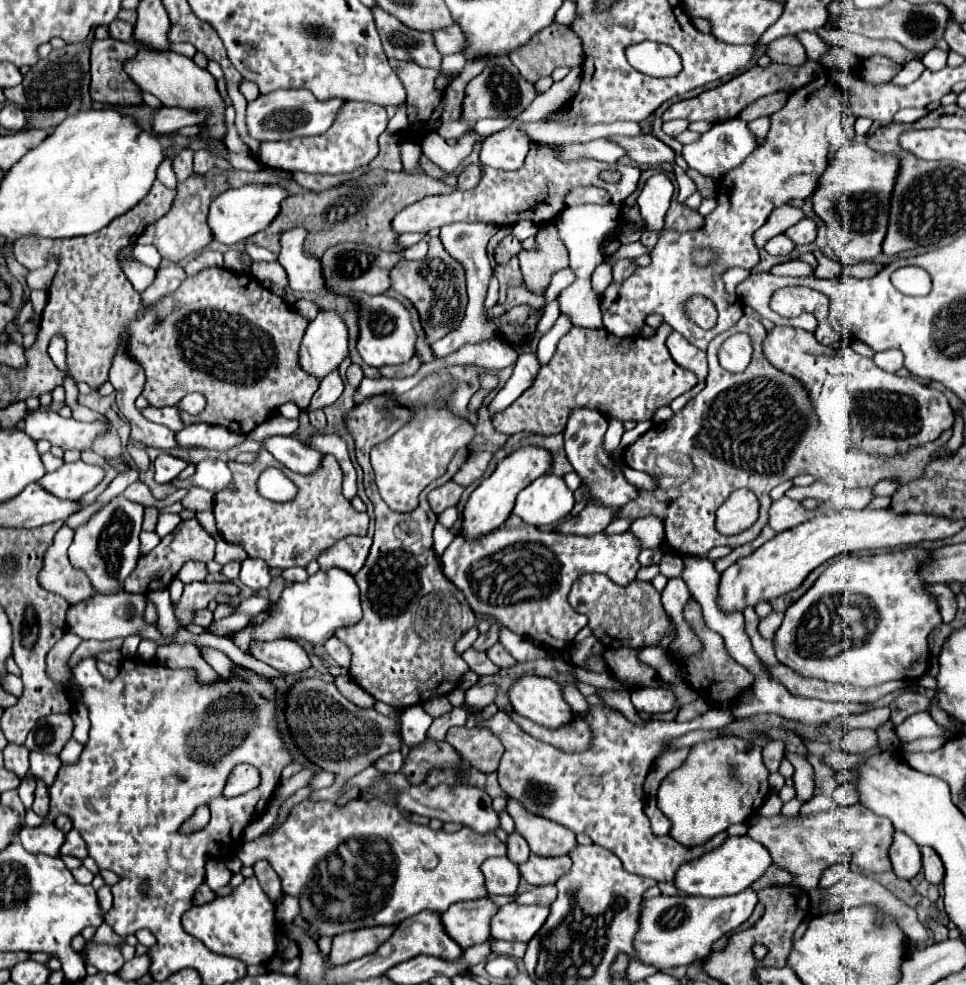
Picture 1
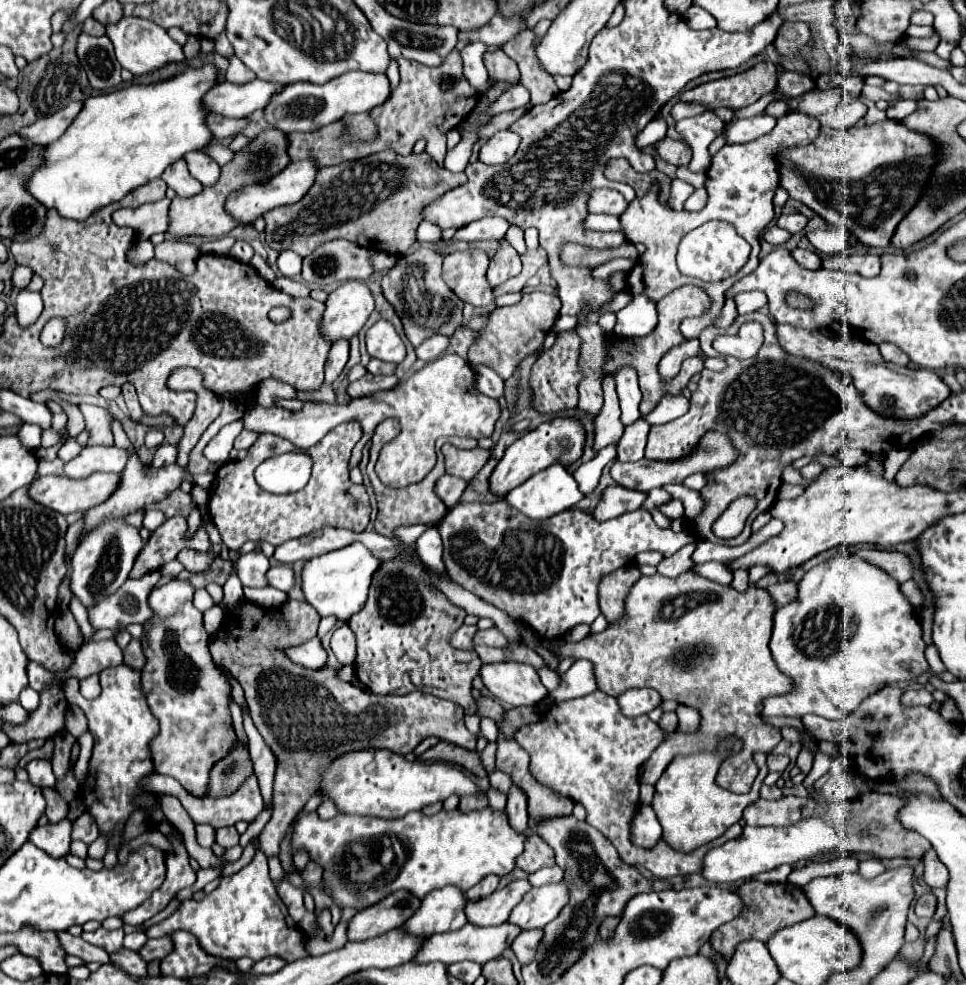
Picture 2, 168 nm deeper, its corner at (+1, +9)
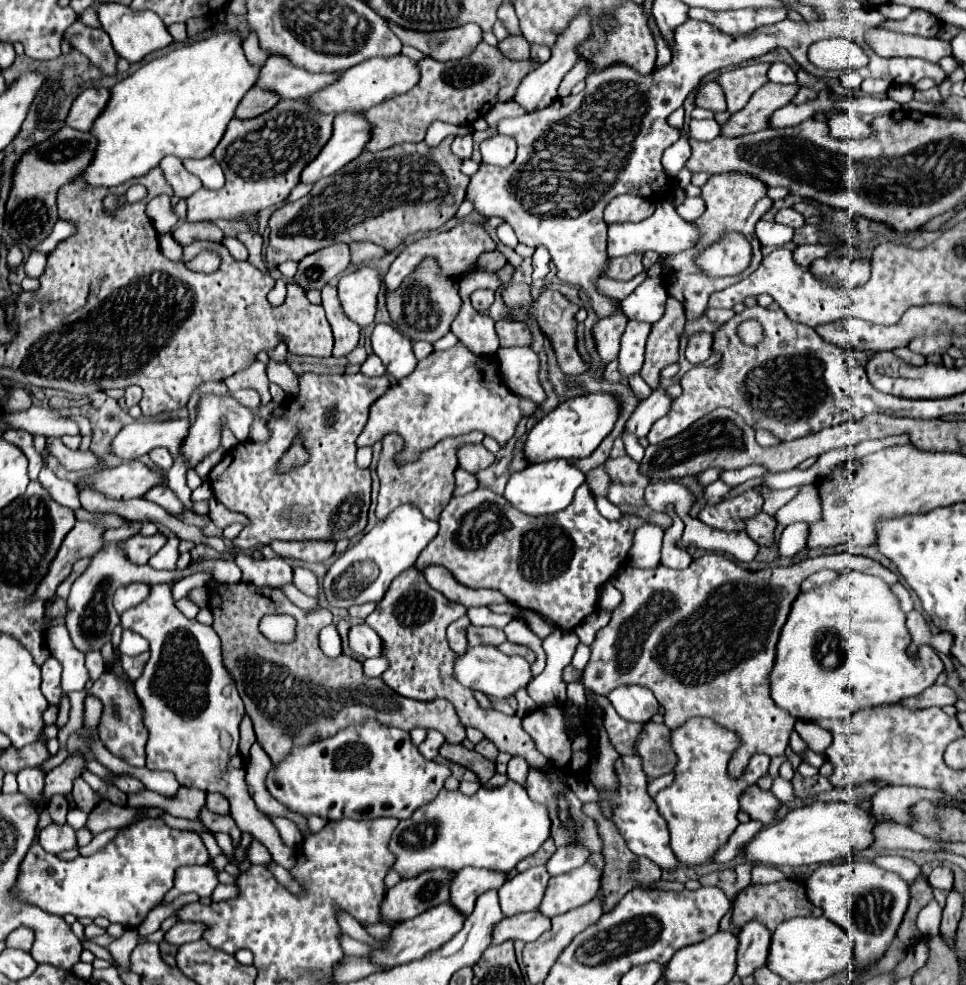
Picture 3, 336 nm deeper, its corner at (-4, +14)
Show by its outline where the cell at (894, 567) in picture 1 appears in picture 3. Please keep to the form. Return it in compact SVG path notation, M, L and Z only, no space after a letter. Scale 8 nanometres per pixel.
M844 570L838 580L814 588L812 592L802 592L792 604L792 612L776 646L776 662L768 676L772 700L798 720L822 720L850 718L858 710L894 704L922 694L944 672L944 662L930 646L920 646L920 660L906 652L912 638L904 620L906 616L900 610L896 596L890 592L890 586L876 576L864 576L862 572Z

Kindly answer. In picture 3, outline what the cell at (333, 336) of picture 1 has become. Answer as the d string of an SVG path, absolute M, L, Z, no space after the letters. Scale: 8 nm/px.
M360 266L338 282L338 296L350 320L366 328L376 316L376 296L382 286L380 270L374 266Z

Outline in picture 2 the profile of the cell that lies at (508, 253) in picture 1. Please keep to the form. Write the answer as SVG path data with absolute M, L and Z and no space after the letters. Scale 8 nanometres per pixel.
M501 239L499 247L497 247L497 251L495 251L495 255L491 257L491 263L489 263L489 273L487 273L489 283L493 287L497 287L503 281L507 281L509 277L517 275L519 271L521 271L519 253L505 239Z

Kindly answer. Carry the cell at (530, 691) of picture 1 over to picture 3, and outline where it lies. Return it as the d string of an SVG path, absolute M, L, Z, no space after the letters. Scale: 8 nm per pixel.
M490 644L474 646L474 648L468 648L464 654L458 654L454 664L454 676L460 684L470 688L472 692L482 692L488 698L496 698L496 700L512 696L518 688L528 686L532 680L530 664L524 658L506 656L496 646L490 646Z

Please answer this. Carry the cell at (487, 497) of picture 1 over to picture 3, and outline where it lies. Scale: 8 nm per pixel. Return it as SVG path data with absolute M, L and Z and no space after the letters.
M608 392L584 394L558 404L530 430L524 448L526 458L530 462L546 462L552 458L566 458L574 462L578 458L590 456L598 448L598 444L612 432L620 416L620 410L622 410L620 400Z

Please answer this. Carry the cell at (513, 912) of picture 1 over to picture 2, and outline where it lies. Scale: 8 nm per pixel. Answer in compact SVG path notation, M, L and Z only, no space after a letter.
M543 885L533 887L525 893L523 901L511 911L509 923L521 929L543 929L547 921L553 921L559 915L559 909L567 903L567 885Z

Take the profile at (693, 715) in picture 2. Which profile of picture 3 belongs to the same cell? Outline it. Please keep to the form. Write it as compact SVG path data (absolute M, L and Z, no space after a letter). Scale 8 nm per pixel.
M692 718L684 726L672 730L672 746L678 756L678 764L674 768L676 780L672 786L658 792L654 802L668 824L670 848L676 858L690 868L712 864L714 854L728 842L740 824L736 818L740 810L740 792L768 772L770 758L756 754L742 772L742 780L730 778L726 764L738 746L738 736L708 718Z

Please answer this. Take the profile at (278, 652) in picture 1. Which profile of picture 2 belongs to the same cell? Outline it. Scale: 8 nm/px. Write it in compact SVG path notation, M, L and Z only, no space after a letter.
M315 637L307 643L301 643L301 645L293 645L293 647L287 647L285 649L285 655L293 661L293 663L299 663L299 665L305 665L309 669L321 669L325 667L325 661L327 661L327 653L325 649L321 647L321 641Z

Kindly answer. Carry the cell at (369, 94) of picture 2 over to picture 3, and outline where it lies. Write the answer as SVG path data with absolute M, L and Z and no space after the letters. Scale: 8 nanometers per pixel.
M396 54L388 58L372 58L372 60L360 62L352 66L350 70L346 70L336 84L310 96L310 100L312 100L312 108L320 108L320 112L338 114L344 110L368 110L388 98L408 92L410 88L418 84L418 80L420 80L420 68L416 66L416 60L404 54Z

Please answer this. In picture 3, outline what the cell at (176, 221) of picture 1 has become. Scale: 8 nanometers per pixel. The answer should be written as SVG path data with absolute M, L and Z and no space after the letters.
M298 98L280 100L266 114L260 114L250 120L234 118L214 150L214 154L220 154L220 162L224 162L226 184L220 190L198 190L196 194L192 194L188 198L188 220L242 220L244 214L250 216L254 212L260 212L262 208L270 208L284 202L290 196L292 188L300 182L302 170L322 152L322 148L330 140L334 116L336 114L324 114L314 110L308 98Z

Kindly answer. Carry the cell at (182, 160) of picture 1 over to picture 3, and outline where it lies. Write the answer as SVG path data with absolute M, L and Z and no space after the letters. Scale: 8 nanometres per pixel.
M164 156L158 166L162 168L164 178L166 178L166 182L170 184L174 196L178 196L178 198L188 198L188 196L192 196L196 190L202 188L200 180L196 180L196 176L192 176L192 174L182 166L182 160L180 160L180 158L176 158L176 156Z

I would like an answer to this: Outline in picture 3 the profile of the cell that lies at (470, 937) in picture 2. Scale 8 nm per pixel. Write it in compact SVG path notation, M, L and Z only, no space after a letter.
M522 912L512 918L502 920L496 926L496 936L492 944L502 944L504 940L524 940L524 942L534 942L540 938L546 930L550 930L552 922L548 916L542 912Z

